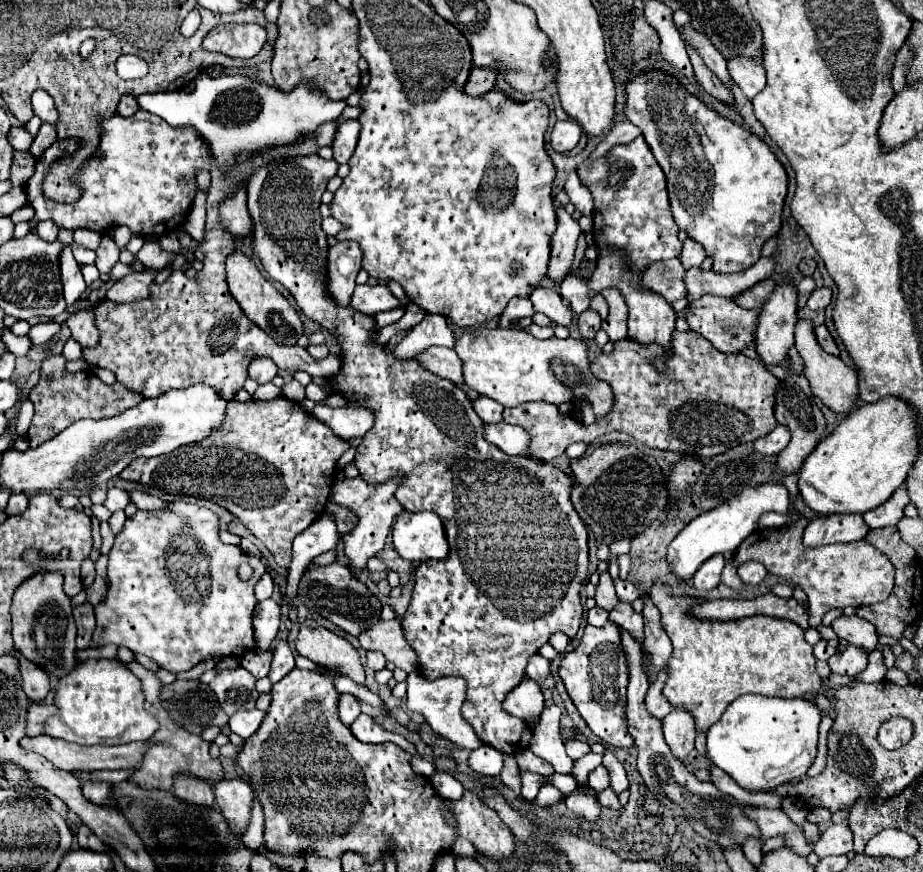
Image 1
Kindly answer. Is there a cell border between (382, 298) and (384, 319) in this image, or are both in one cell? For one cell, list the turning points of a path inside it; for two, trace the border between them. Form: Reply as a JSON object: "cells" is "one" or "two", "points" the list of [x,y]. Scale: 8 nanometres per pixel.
{"cells":"two","points":[[374,316],[382,312],[392,310],[392,308],[401,307]]}

